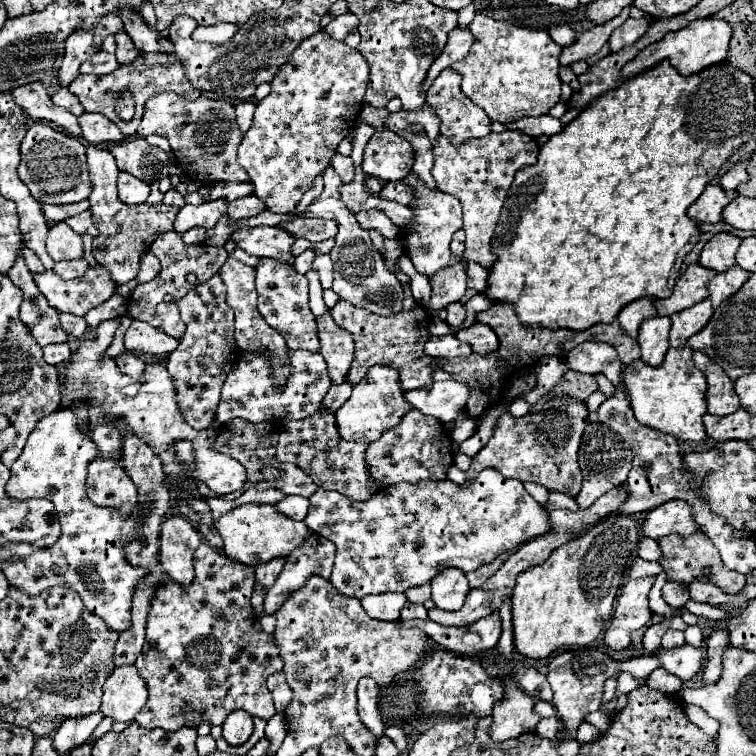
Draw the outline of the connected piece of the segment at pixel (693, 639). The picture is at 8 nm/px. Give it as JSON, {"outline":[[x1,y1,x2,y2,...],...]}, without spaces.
{"outline":[[697,625,695,627,687,627,685,643,691,645,691,647,703,647,703,633,701,633,701,629]]}

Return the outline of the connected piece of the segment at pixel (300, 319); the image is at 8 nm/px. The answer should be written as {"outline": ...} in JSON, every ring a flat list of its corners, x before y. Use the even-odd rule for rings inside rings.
{"outline":[[261,259,257,265,257,293,259,293,259,313,263,319,281,333,289,349,307,349,319,351,315,315,309,309,307,297,307,277,299,275,293,267,281,267,281,263,271,259]]}

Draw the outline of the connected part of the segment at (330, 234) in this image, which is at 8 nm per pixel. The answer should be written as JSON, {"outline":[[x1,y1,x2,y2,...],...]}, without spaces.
{"outline":[[297,217,293,221,279,223,279,227,293,237,305,237,309,241,325,241,325,239,333,239,337,235,337,223,325,221,325,219]]}

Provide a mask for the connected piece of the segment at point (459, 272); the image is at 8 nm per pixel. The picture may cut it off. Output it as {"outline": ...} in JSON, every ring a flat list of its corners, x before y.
{"outline":[[459,261,451,267,433,273,429,277,429,285,431,285,431,299,425,307,431,311,431,315,435,315,437,311,445,309,449,303,455,303,465,295,467,289,465,261]]}

